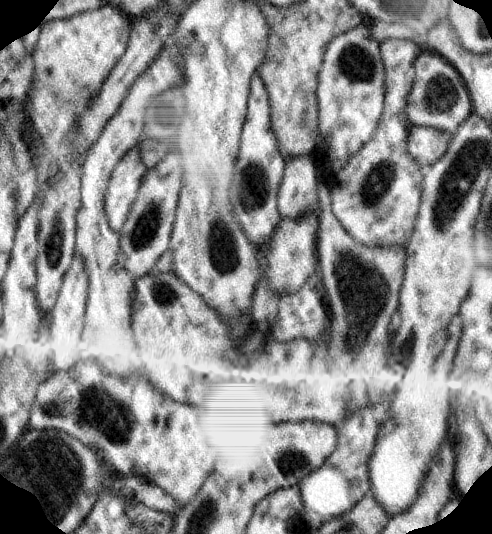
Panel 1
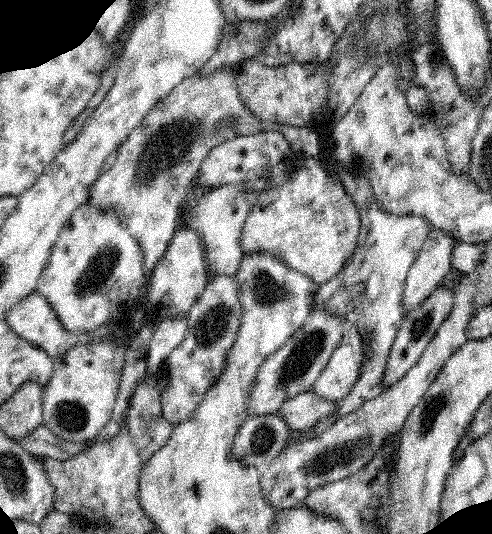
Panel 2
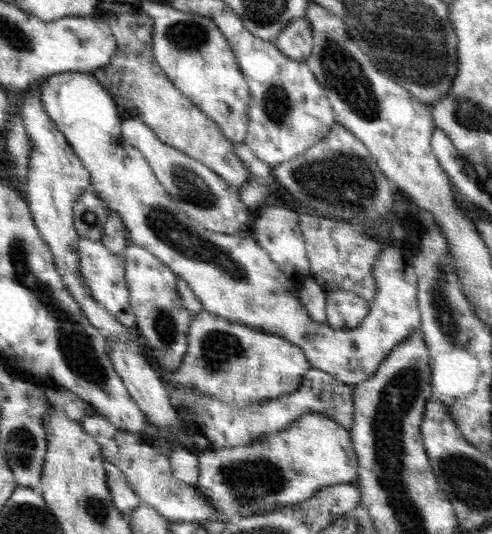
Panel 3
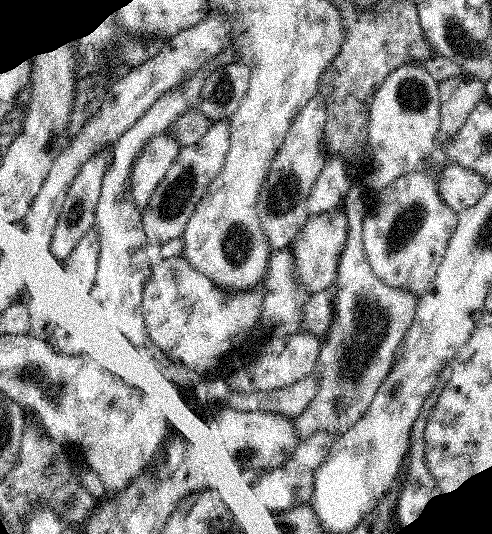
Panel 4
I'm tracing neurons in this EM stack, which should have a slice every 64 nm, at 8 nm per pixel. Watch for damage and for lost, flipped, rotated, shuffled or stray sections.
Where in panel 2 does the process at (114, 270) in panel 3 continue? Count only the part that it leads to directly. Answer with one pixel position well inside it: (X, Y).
(335, 381)

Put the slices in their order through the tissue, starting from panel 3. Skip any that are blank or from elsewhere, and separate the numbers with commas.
3, 1, 4, 2

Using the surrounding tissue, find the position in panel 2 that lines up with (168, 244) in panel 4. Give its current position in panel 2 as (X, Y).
(324, 297)

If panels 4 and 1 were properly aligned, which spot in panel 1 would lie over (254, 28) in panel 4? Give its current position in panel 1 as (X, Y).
(175, 46)

